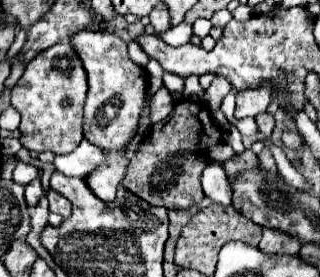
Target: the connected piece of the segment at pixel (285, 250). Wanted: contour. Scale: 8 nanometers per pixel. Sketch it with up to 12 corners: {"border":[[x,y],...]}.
{"border":[[263,230],[259,250],[265,254],[295,256],[297,238],[279,230]]}

